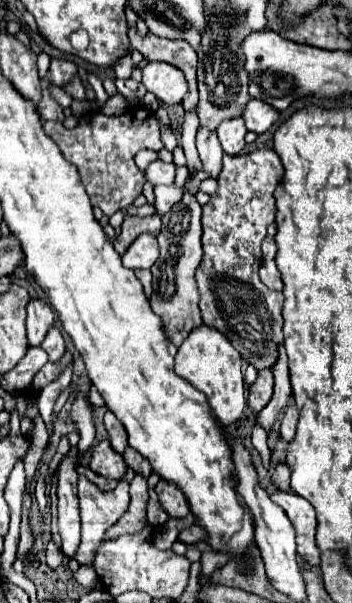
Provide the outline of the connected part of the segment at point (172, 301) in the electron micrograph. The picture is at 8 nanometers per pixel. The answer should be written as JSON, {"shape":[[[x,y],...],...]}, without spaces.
{"shape":[[[185,190],[183,200],[179,204],[175,204],[161,218],[161,222],[163,222],[163,226],[161,226],[161,232],[157,234],[161,254],[159,254],[157,262],[151,268],[151,274],[153,274],[153,294],[149,296],[149,302],[151,302],[153,312],[161,318],[165,334],[169,336],[169,340],[175,346],[181,346],[183,340],[191,334],[191,330],[203,324],[201,322],[201,312],[199,312],[199,306],[197,306],[199,304],[199,290],[197,290],[197,284],[195,284],[195,270],[199,268],[199,264],[203,260],[203,248],[201,248],[201,206],[195,200],[195,196],[187,194],[187,190]]]}

